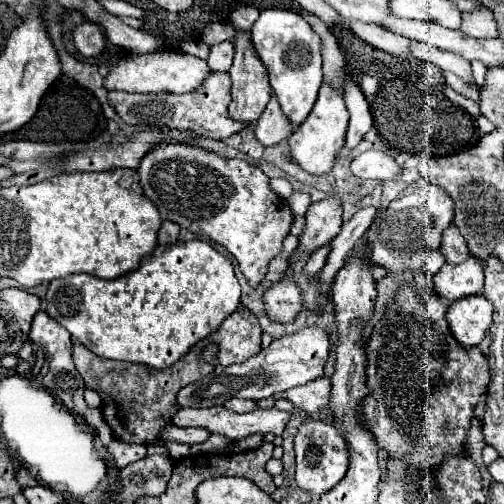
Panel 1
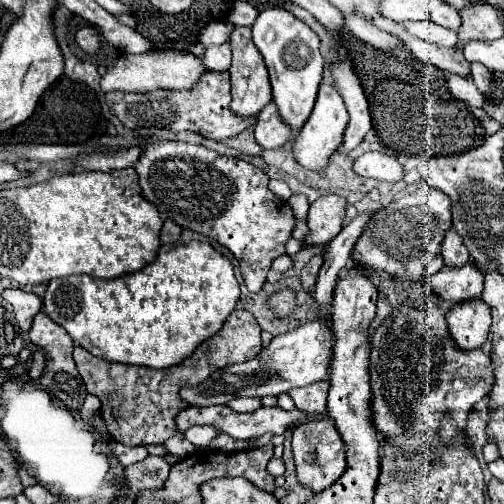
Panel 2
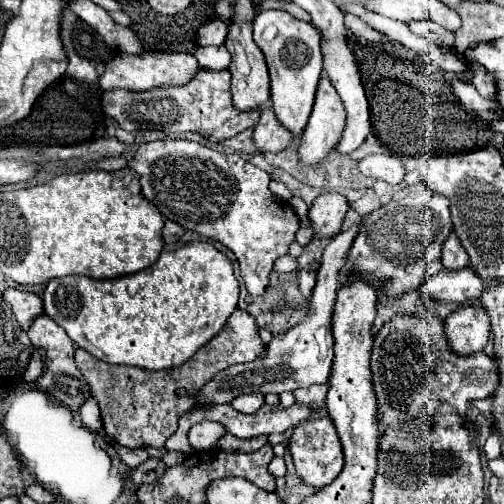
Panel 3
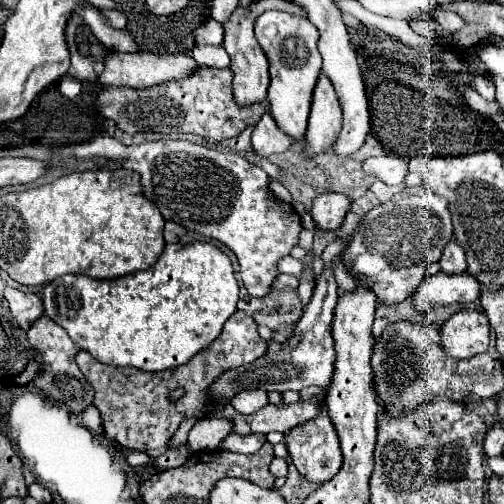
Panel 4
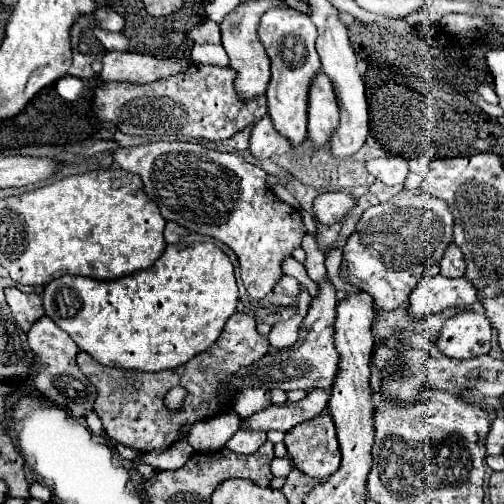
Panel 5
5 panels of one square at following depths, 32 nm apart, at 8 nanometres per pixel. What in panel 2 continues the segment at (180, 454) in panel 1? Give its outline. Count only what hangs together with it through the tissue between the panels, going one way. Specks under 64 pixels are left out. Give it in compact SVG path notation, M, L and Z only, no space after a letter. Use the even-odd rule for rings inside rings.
M175 435L164 442L168 453L185 458L194 452L193 445L181 435Z

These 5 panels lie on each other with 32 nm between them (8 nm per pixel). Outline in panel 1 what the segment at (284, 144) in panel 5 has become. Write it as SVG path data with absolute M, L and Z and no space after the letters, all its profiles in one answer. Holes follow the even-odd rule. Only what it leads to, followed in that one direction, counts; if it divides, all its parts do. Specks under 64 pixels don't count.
M272 96L272 100L268 102L260 120L256 122L258 142L262 146L276 146L282 140L288 140L292 132L294 132L292 126L288 124L288 120L284 120L284 114L280 112L280 108L276 104L276 96Z

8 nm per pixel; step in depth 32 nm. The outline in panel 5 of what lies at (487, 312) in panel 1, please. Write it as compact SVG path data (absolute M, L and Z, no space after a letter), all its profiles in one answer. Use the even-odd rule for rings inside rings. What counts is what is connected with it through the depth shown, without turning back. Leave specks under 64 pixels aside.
M464 310L448 318L442 326L438 348L454 360L468 360L490 352L492 326L486 316Z

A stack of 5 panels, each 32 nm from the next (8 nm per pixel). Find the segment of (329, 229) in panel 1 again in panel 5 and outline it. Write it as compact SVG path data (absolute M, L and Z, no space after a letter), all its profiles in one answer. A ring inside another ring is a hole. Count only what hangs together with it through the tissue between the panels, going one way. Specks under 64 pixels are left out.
M328 192L328 194L320 194L314 200L314 214L324 224L336 224L354 206L356 206L356 196L348 192Z

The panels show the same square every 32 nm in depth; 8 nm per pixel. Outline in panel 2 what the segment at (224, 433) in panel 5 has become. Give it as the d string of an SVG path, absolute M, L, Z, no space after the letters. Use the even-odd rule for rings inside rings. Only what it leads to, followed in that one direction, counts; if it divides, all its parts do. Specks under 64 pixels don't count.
M202 424L202 426L192 426L192 428L186 432L186 438L188 438L196 448L204 448L204 446L208 446L218 434L220 434L220 432L218 432L216 426Z

